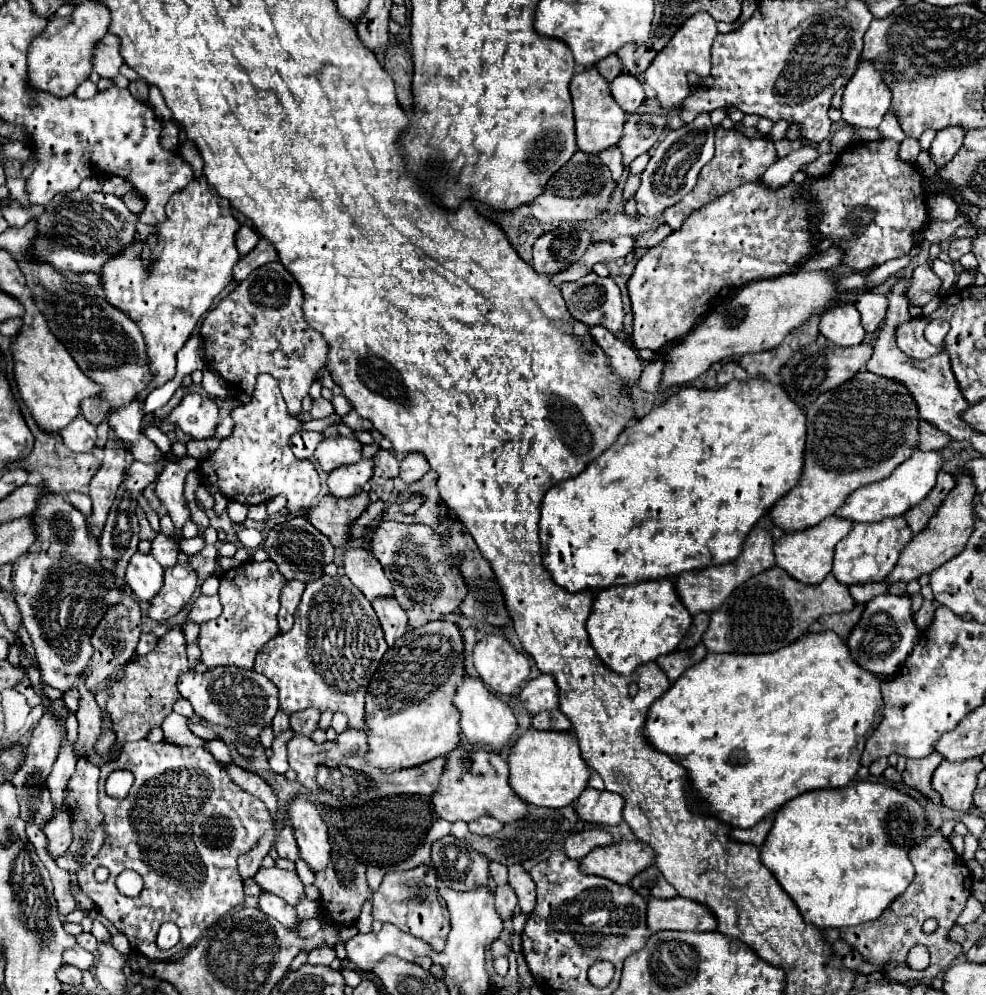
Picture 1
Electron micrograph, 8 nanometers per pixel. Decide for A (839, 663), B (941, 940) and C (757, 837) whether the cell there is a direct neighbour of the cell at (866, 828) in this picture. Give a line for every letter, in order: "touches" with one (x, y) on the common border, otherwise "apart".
A: touches (811, 791)
B: touches (897, 895)
C: touches (770, 830)

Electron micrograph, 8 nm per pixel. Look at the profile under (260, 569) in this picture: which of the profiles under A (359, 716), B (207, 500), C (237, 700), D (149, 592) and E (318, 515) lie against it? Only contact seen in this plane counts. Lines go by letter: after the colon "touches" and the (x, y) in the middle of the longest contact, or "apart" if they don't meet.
A: touches (260, 649)
B: apart
C: touches (231, 665)
D: apart
E: apart

